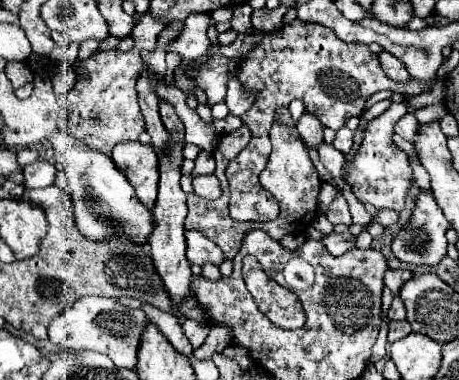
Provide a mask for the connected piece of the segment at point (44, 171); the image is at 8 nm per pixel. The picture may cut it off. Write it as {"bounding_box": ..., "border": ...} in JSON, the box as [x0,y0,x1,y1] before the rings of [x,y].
{"bounding_box":[23,161,57,189],"border":[[[37,161],[23,169],[23,177],[25,177],[27,189],[43,189],[43,187],[55,185],[57,169],[53,165],[49,165],[47,161]]]}

